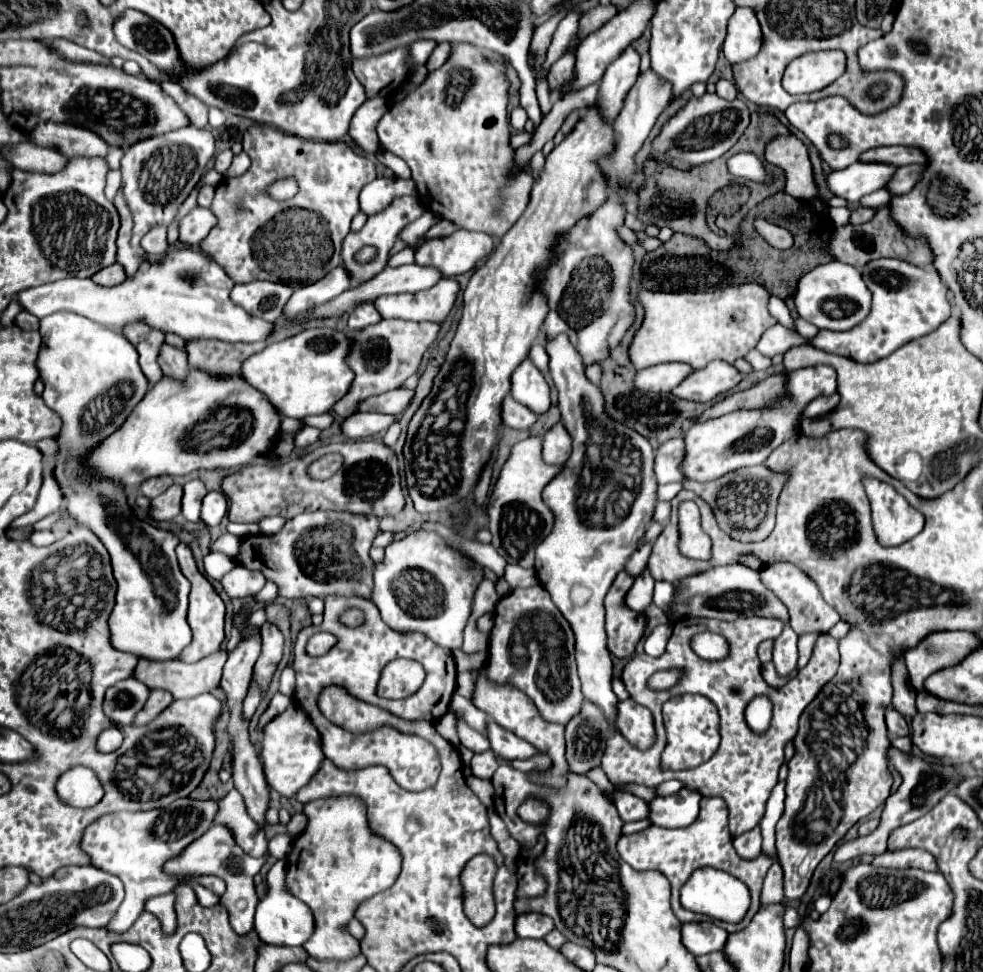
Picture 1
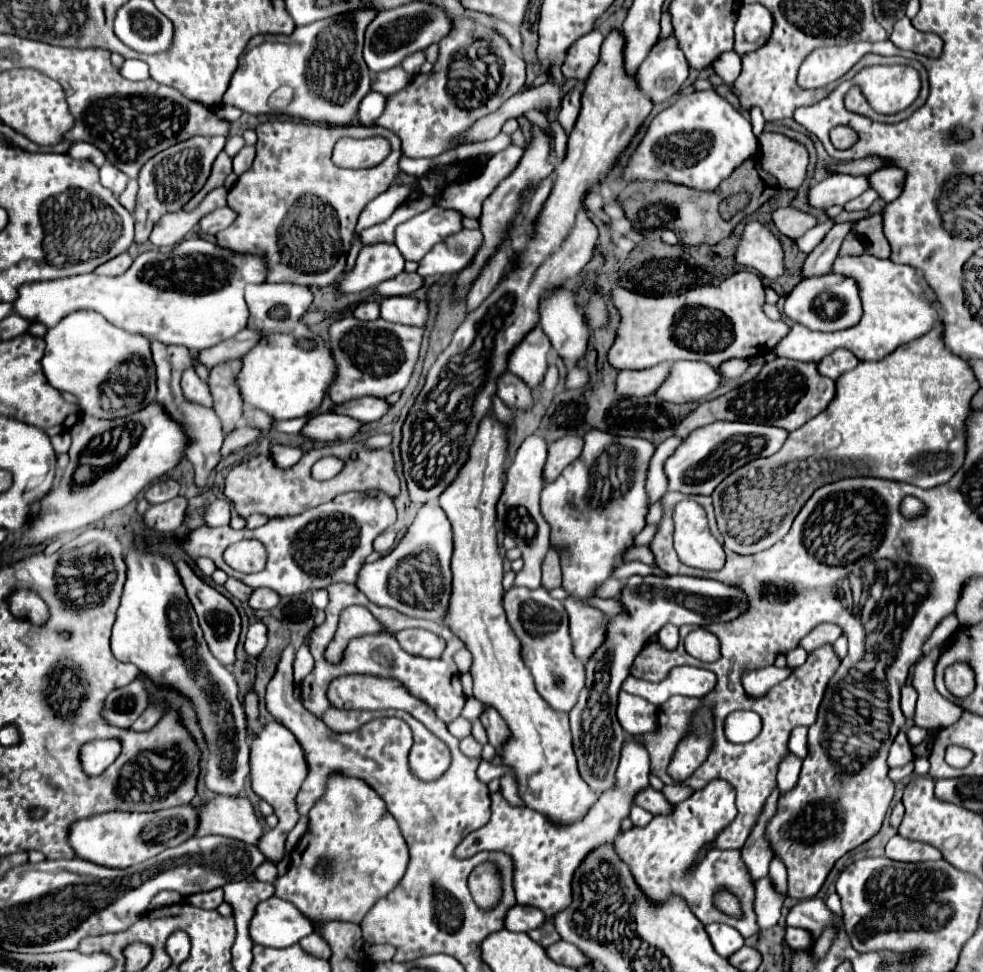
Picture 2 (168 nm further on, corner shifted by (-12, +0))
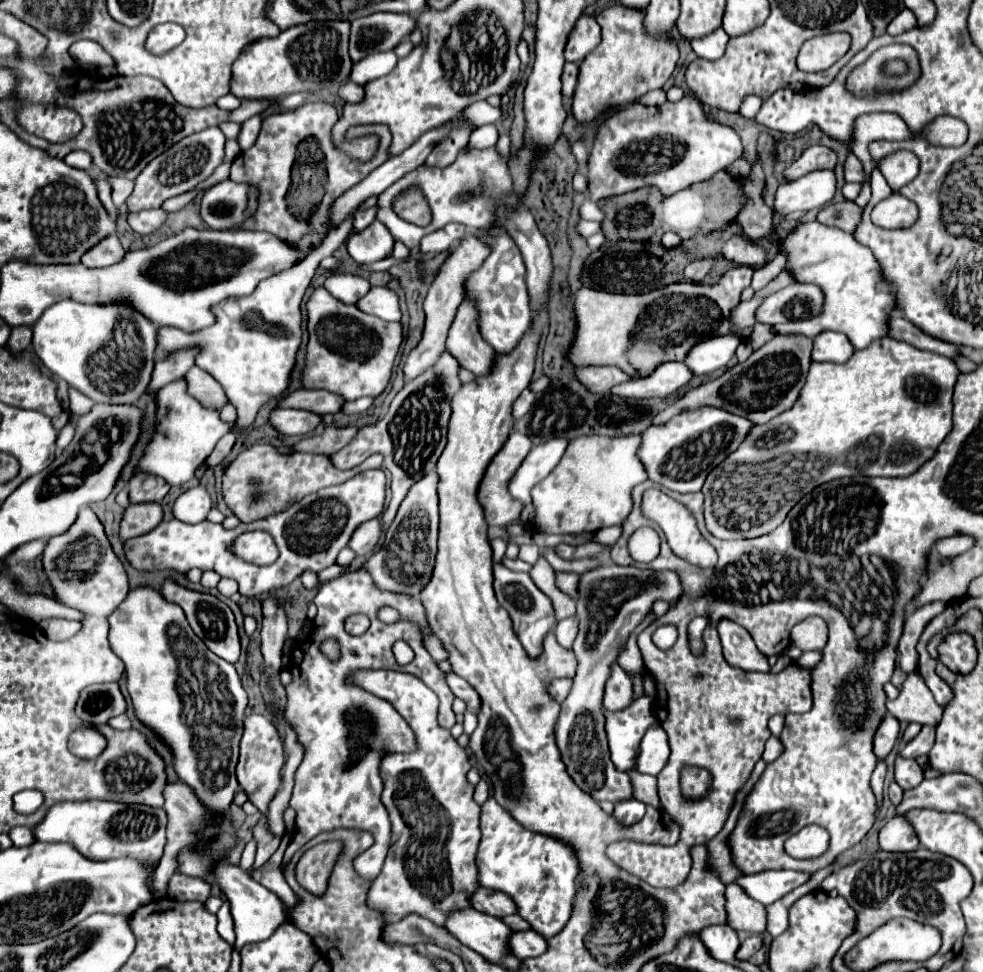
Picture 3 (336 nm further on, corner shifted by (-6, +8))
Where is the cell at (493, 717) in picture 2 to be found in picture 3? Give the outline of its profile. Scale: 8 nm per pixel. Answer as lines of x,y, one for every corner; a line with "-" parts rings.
446,672
446,680
448,680
448,686
452,688
452,692
468,704
468,710
478,714
480,712
480,694
476,694
476,690
464,678
460,678
452,672

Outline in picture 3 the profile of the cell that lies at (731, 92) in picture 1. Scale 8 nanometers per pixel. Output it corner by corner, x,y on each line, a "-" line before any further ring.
718,28
716,32
700,38
700,40
692,40
692,50
704,58
704,60
714,60
714,58
722,58
724,56
724,50
726,50
726,44
728,44
728,34

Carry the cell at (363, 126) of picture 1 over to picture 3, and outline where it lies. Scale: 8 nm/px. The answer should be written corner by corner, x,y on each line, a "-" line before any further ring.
346,82
342,88
340,88
340,98
344,102
350,102
350,104
356,104
360,100
364,100
364,88
360,84
354,84
354,82

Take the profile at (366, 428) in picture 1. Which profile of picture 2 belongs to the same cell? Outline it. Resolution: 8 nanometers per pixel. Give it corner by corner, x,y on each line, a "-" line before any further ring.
328,412
308,418
308,422
302,428
302,434
318,442
342,442
352,438
360,426
362,422
354,422
352,418

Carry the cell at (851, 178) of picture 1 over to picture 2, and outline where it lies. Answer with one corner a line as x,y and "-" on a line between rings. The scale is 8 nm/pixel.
832,174
808,190
808,204
818,210
826,210
830,206
844,206
868,188
870,186
866,176

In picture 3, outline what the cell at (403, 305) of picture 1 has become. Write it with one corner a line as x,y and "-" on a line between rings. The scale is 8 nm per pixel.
386,286
370,288
370,292
364,298
360,298
356,306
362,312
378,316
378,318
388,320
388,322
396,322
396,320
402,318
398,294
394,290
390,290
390,288
386,288

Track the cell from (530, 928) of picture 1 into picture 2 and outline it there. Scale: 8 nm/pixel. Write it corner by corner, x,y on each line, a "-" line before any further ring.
516,904
506,912
504,918
504,928
512,932
528,932
532,928
538,928
540,924
544,924
544,918
540,910
534,910
534,906

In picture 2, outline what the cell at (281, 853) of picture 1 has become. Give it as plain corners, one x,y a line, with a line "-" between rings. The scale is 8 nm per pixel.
274,720
268,722
252,742
250,784
252,784
254,794
260,796
262,800
266,800
274,808
274,814
278,816
278,824
274,828
270,828
268,832
264,832
258,840
260,852
266,854
266,860
272,864
280,864
284,858
288,858
284,840
286,840
288,832
294,828
294,824
298,822
294,798
296,798
298,786
304,782
304,778
306,778
306,762
304,762
302,748
298,746
298,742
294,742
294,734
290,734
290,730
286,730
284,726
278,726

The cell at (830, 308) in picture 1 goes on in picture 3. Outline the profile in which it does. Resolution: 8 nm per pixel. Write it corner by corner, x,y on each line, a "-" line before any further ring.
794,282
762,302
756,310
756,322
776,326
782,322
808,320
820,314
820,310
824,310
824,290
816,284

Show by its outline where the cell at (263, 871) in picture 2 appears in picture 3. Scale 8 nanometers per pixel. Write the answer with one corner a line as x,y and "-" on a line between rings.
250,840
242,852
242,860
240,860
240,868
250,872
252,866
254,866
254,852
256,852
256,844

